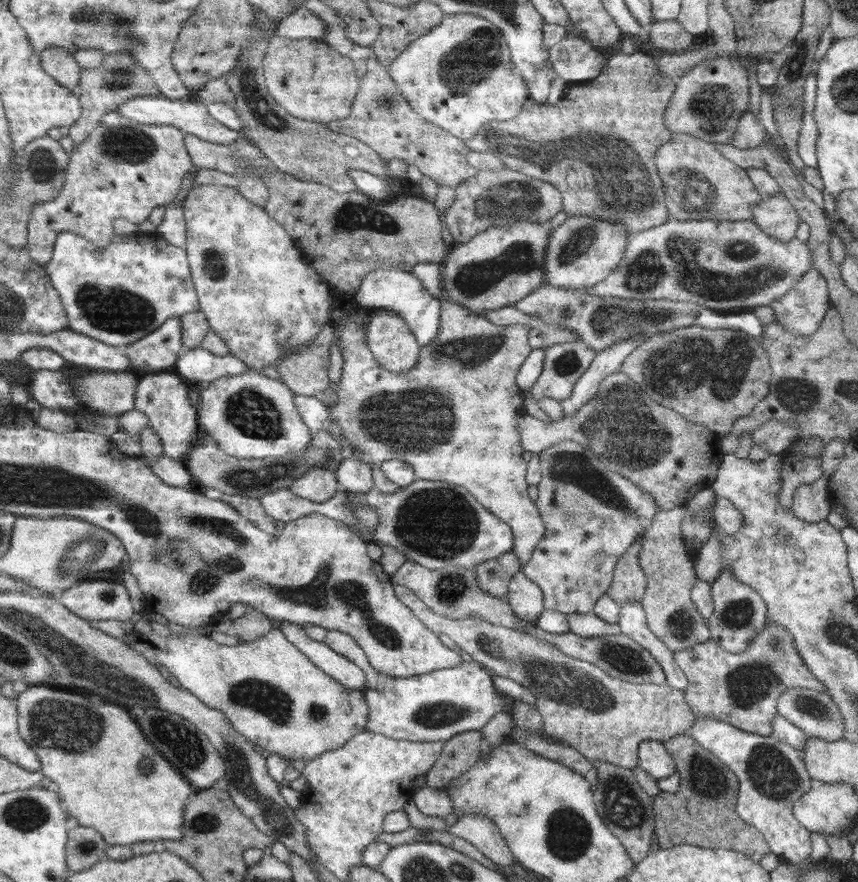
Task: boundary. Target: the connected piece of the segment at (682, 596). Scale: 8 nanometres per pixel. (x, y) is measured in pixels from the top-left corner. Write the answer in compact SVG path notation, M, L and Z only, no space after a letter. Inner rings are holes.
M682 507L658 511L652 517L648 531L642 536L638 564L646 575L647 587L641 603L649 629L673 652L686 650L711 638L706 619L697 611L692 600L692 587L697 576L681 533L682 520L688 511Z

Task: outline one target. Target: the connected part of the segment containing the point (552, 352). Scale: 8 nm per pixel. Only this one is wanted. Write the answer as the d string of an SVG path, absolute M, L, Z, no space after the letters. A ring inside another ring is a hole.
M581 341L568 342L564 344L556 344L545 348L544 366L541 375L536 379L534 386L532 386L530 397L526 397L523 400L523 407L527 410L527 413L542 422L553 422L552 417L542 412L536 404L536 399L548 397L557 401L564 400L570 396L572 389L576 384L576 381L584 374L584 371L590 366L592 360L594 360L594 353L585 343Z

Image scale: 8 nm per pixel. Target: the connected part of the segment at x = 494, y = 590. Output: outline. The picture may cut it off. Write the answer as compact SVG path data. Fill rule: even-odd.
M513 552L490 558L474 567L478 585L498 598L507 598L511 578L520 570L520 561Z

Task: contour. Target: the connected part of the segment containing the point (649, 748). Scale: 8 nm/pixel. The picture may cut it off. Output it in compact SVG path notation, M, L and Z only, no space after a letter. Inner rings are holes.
M658 740L641 742L637 765L656 779L666 778L670 772L676 771L673 759L666 751L665 744Z

